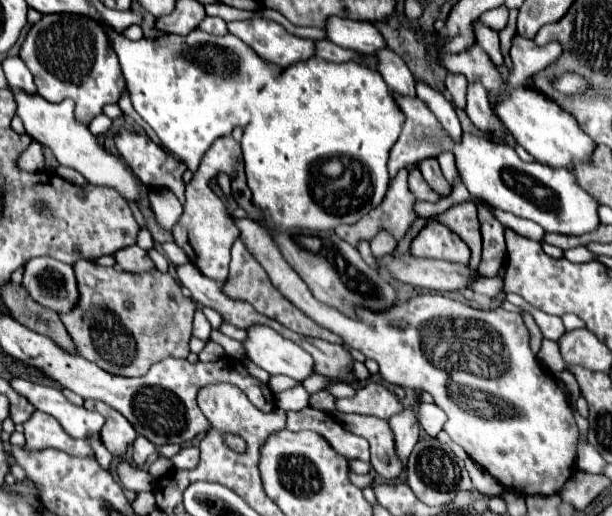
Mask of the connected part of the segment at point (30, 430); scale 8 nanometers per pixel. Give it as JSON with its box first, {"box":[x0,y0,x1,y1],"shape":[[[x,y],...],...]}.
{"box":[24,411,94,453],"shape":[[[34,411],[30,415],[30,421],[24,425],[26,435],[26,449],[46,449],[46,447],[58,447],[66,453],[94,453],[92,447],[82,439],[72,439],[62,431],[62,425],[54,421],[54,417],[46,417],[42,411]]]}

